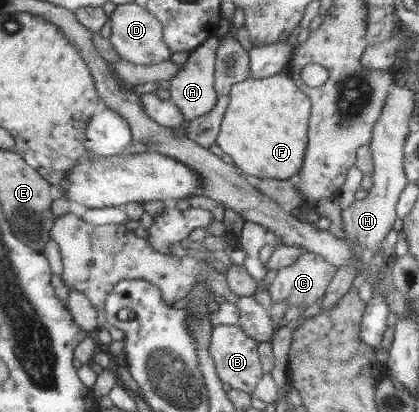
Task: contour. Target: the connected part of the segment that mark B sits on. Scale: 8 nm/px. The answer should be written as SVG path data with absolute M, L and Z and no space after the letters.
M221 324L213 327L208 349L215 363L217 376L223 384L229 384L235 390L252 394L265 373L258 355L258 344L257 340L249 338L238 325Z

